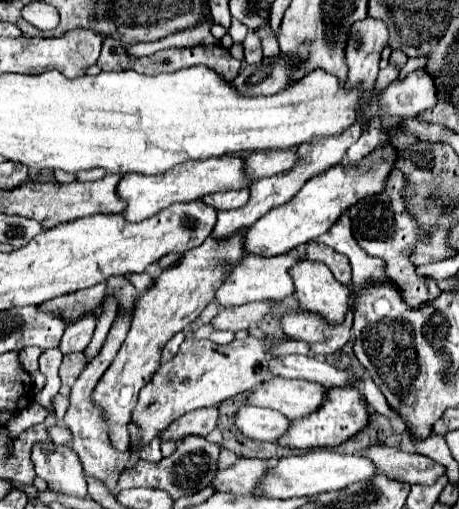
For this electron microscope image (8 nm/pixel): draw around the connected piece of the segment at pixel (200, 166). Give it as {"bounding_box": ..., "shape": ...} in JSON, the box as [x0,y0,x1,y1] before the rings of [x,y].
{"bounding_box":[116,156,252,222],"shape":[[[212,156],[208,160],[188,160],[178,164],[176,168],[164,172],[164,174],[136,174],[128,172],[122,176],[122,180],[116,186],[116,194],[126,202],[124,218],[128,222],[140,222],[148,216],[154,216],[156,212],[168,208],[174,202],[192,202],[212,192],[224,192],[224,190],[238,190],[248,188],[252,182],[244,176],[244,160],[236,156]]]}

